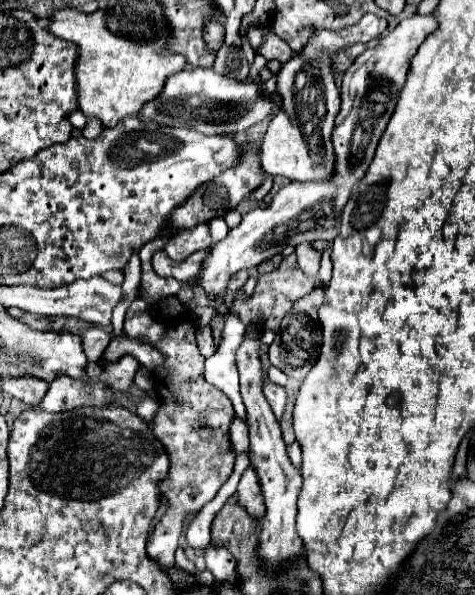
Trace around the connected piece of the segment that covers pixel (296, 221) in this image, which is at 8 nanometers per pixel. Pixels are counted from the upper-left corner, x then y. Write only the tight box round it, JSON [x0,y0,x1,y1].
[199,16,437,304]

